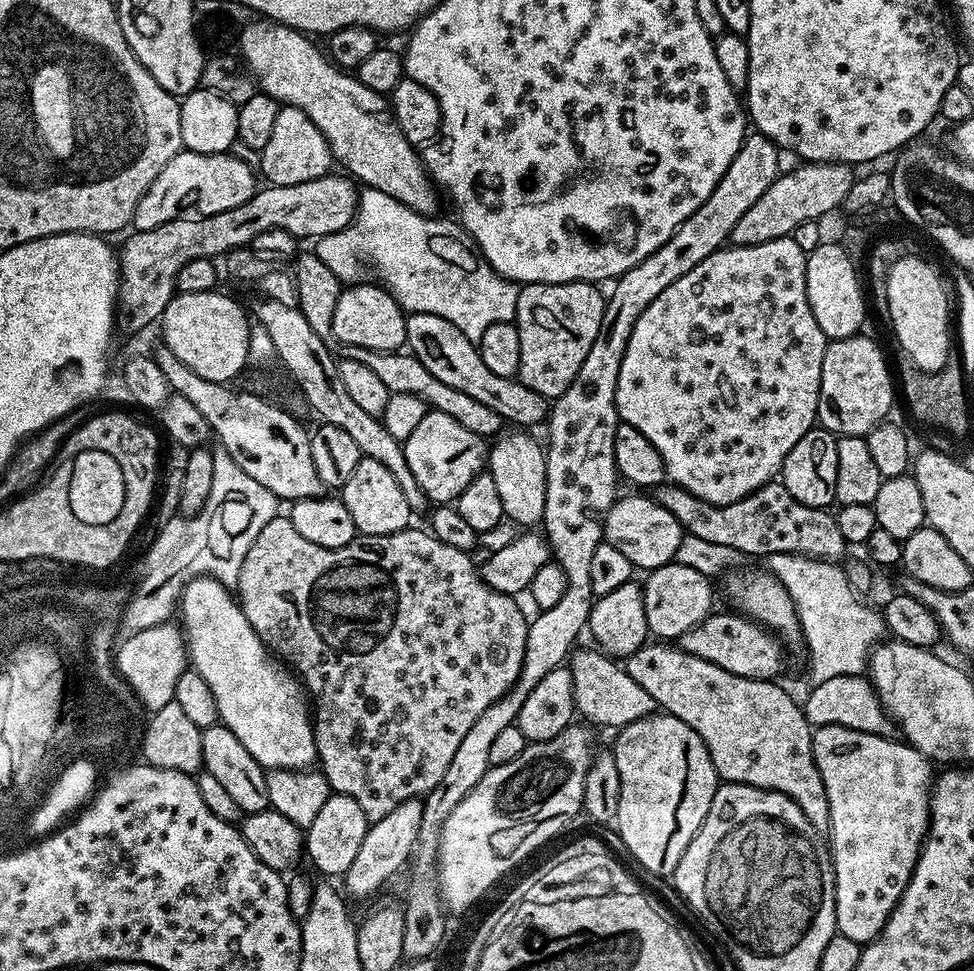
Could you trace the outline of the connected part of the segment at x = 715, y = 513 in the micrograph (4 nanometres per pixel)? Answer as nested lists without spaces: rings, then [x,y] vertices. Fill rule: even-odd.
[[[668,482],[655,489],[654,499],[678,518],[687,535],[715,542],[718,546],[730,546],[745,557],[767,558],[795,552],[814,560],[840,562],[846,551],[835,515],[828,508],[815,508],[798,502],[782,482],[764,484],[746,498],[729,504],[711,504]]]

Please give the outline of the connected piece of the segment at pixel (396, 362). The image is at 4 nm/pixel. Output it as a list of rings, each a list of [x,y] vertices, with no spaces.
[[[348,344],[348,352],[338,352],[338,356],[340,360],[353,360],[370,366],[371,372],[385,384],[389,394],[394,392],[398,394],[414,394],[418,398],[425,400],[429,409],[436,409],[441,411],[442,414],[450,415],[455,422],[460,422],[462,426],[480,437],[492,438],[501,431],[502,421],[499,414],[494,410],[490,410],[490,406],[486,406],[486,402],[478,402],[478,398],[470,398],[470,394],[462,394],[462,390],[454,390],[454,386],[446,386],[446,382],[441,382],[439,378],[434,378],[434,374],[430,374],[430,370],[426,370],[426,366],[422,366],[422,362],[418,362],[418,358],[407,351],[379,352],[378,350],[366,350],[362,346],[350,346]]]

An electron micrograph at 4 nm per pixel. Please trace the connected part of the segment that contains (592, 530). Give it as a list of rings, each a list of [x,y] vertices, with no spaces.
[[[759,134],[745,135],[744,145],[740,147],[738,154],[734,154],[734,162],[730,162],[726,174],[722,174],[710,198],[702,202],[702,206],[698,206],[698,210],[694,210],[694,214],[690,214],[690,218],[686,218],[686,222],[678,226],[676,233],[665,244],[658,246],[654,254],[650,254],[650,258],[642,258],[638,266],[626,270],[626,274],[622,274],[611,285],[612,297],[610,295],[607,297],[598,338],[594,338],[594,346],[590,346],[590,354],[586,354],[586,362],[582,362],[582,370],[574,374],[574,382],[566,386],[564,393],[551,401],[550,411],[546,417],[546,429],[548,428],[544,454],[546,458],[546,506],[542,532],[547,539],[554,562],[562,566],[562,574],[566,574],[566,591],[562,593],[562,599],[555,606],[537,611],[535,613],[537,616],[531,617],[526,634],[526,654],[522,658],[522,670],[514,686],[505,696],[498,698],[498,702],[494,702],[494,706],[490,706],[490,710],[486,710],[486,714],[482,714],[482,718],[478,718],[474,726],[470,726],[466,738],[462,738],[461,744],[458,745],[458,751],[454,753],[450,766],[446,766],[446,774],[442,774],[442,782],[438,782],[438,786],[434,786],[434,790],[423,797],[422,826],[418,830],[414,849],[414,864],[417,864],[418,875],[424,876],[427,872],[429,875],[430,867],[436,863],[436,844],[440,840],[442,826],[446,818],[450,816],[450,810],[454,810],[454,806],[458,806],[458,802],[462,802],[462,798],[466,798],[466,794],[470,794],[470,790],[474,790],[474,786],[478,786],[478,782],[482,782],[482,778],[488,772],[490,745],[493,744],[495,736],[505,726],[516,723],[518,710],[522,710],[522,702],[526,702],[530,690],[534,690],[534,686],[538,686],[538,682],[542,682],[542,678],[546,678],[550,670],[561,667],[569,659],[580,631],[583,633],[587,629],[588,615],[594,603],[590,586],[591,560],[594,550],[598,550],[598,546],[604,540],[604,515],[618,498],[618,491],[616,492],[618,473],[614,462],[614,434],[616,427],[622,423],[616,409],[618,370],[639,315],[646,310],[646,306],[650,306],[650,302],[654,302],[654,298],[658,298],[658,294],[662,294],[662,290],[666,290],[666,286],[678,282],[682,274],[690,274],[690,270],[694,270],[694,266],[698,266],[702,258],[710,258],[710,254],[714,254],[719,248],[729,243],[738,218],[742,218],[742,214],[746,214],[746,210],[750,210],[750,206],[754,206],[754,202],[758,202],[758,198],[766,194],[766,190],[770,190],[770,186],[780,175],[782,171],[780,156],[782,157],[781,149],[777,148],[770,138]]]

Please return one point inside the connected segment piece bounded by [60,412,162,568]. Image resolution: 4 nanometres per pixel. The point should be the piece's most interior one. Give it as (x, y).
(135, 447)

